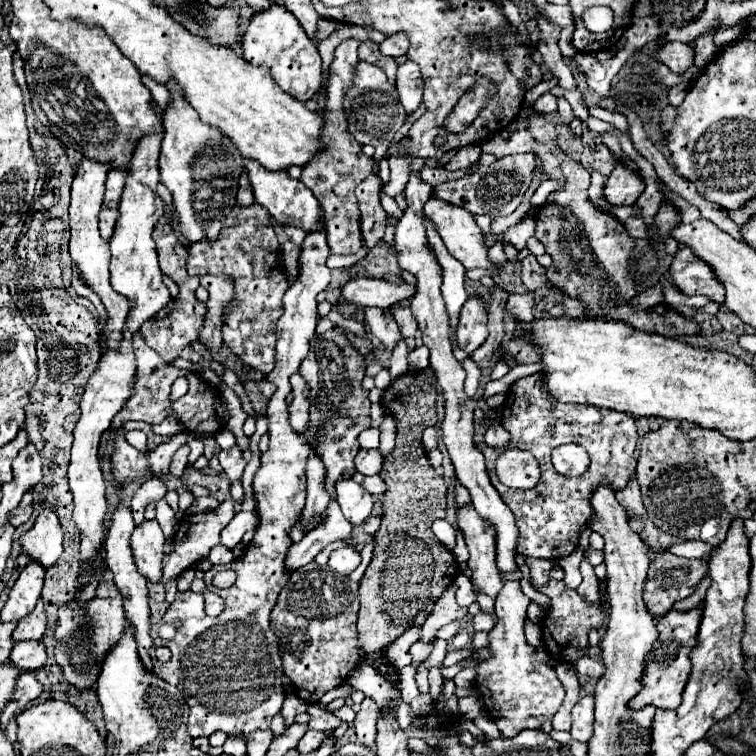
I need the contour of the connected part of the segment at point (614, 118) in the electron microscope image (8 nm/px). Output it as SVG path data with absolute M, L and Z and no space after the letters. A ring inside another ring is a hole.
M589 106L588 111L591 116L599 118L599 120L603 120L603 122L609 122L613 128L617 128L617 130L621 130L621 132L627 132L627 130L629 130L627 118L625 118L623 114L619 114L619 112L609 112L609 110L603 110L603 108L599 108L599 106Z

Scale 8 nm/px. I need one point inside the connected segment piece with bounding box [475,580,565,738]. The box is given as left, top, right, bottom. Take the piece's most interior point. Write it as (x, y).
(519, 687)

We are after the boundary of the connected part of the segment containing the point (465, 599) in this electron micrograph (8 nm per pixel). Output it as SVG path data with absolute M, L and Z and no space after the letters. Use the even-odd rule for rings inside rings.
M459 574L455 582L459 584L459 590L457 590L457 594L455 594L457 604L459 604L459 606L469 606L469 604L473 604L473 602L475 602L475 594L473 594L471 580L469 580L465 574Z

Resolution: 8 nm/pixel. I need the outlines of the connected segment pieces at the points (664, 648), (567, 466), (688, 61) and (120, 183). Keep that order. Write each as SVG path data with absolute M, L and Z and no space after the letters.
M697 606L687 612L671 610L665 618L657 622L659 636L651 654L647 654L647 666L643 670L643 690L635 698L631 698L631 710L641 710L643 706L657 706L663 710L673 710L681 704L681 694L691 674L691 660L689 654L697 642L699 622L701 622L703 606Z
M561 444L551 454L553 466L563 476L581 476L590 464L589 454L579 444Z
M665 42L651 54L651 58L663 62L675 74L683 74L693 66L693 50L683 42Z
M111 170L107 176L107 190L105 190L105 200L103 204L109 208L117 208L119 206L119 198L125 186L125 178L127 178L127 170Z

